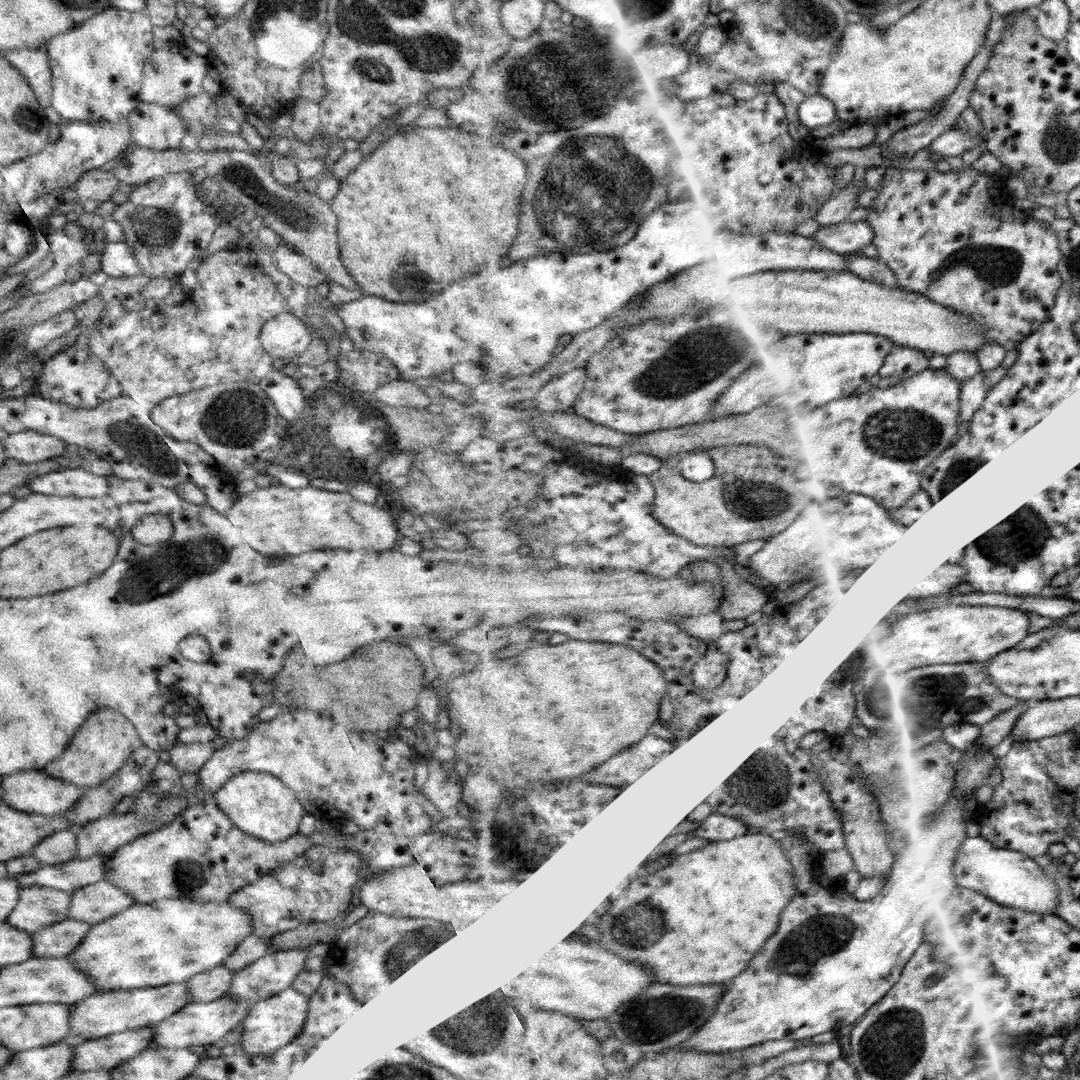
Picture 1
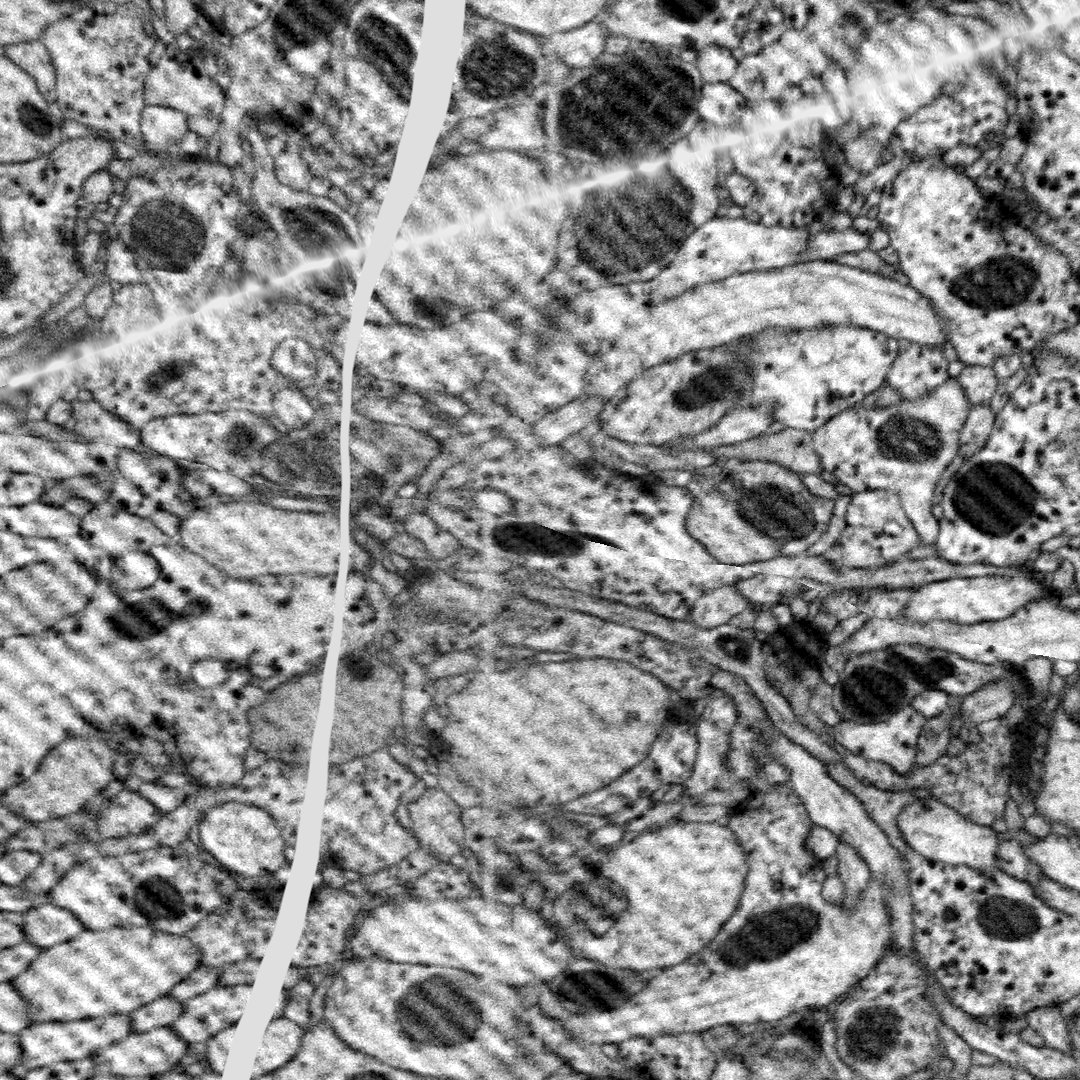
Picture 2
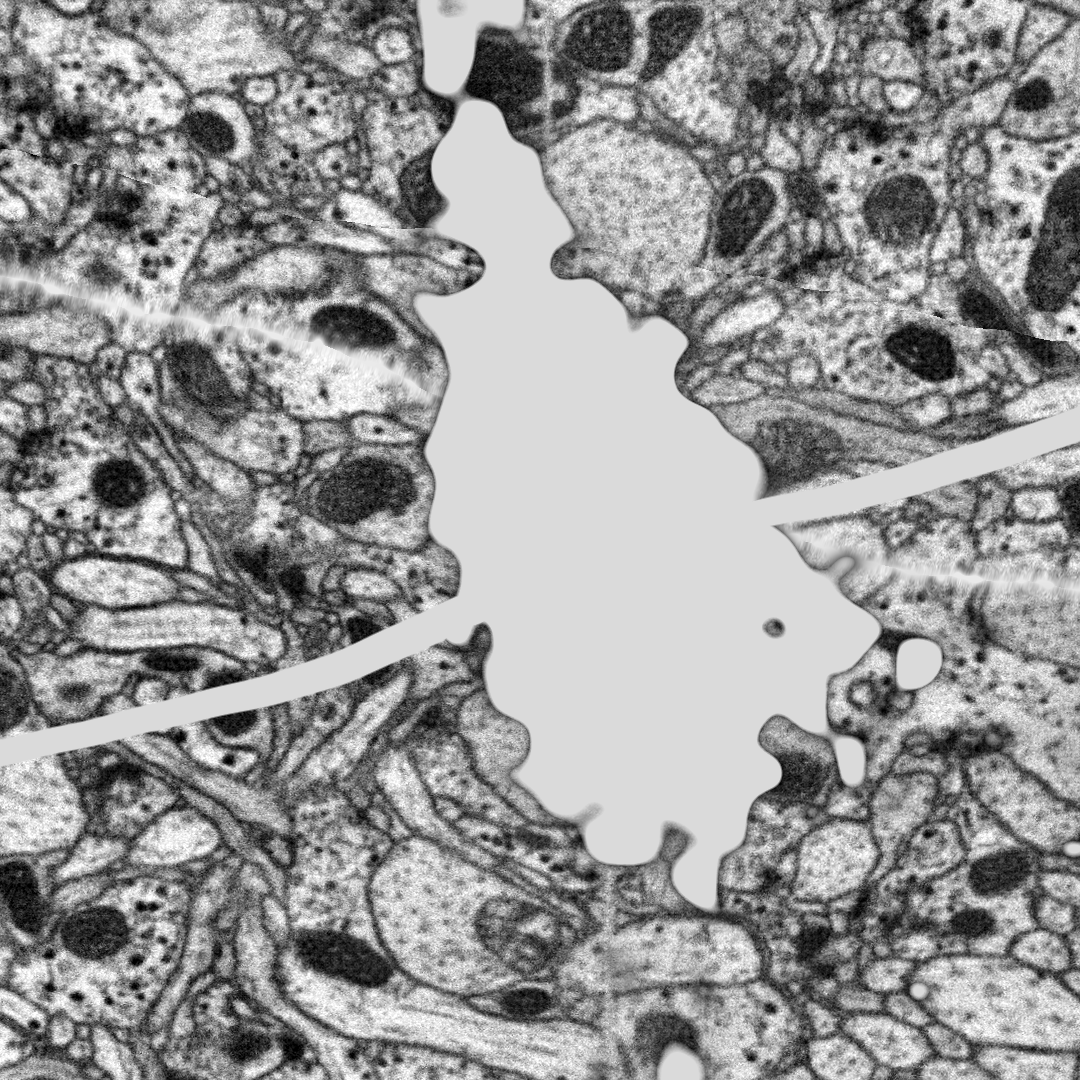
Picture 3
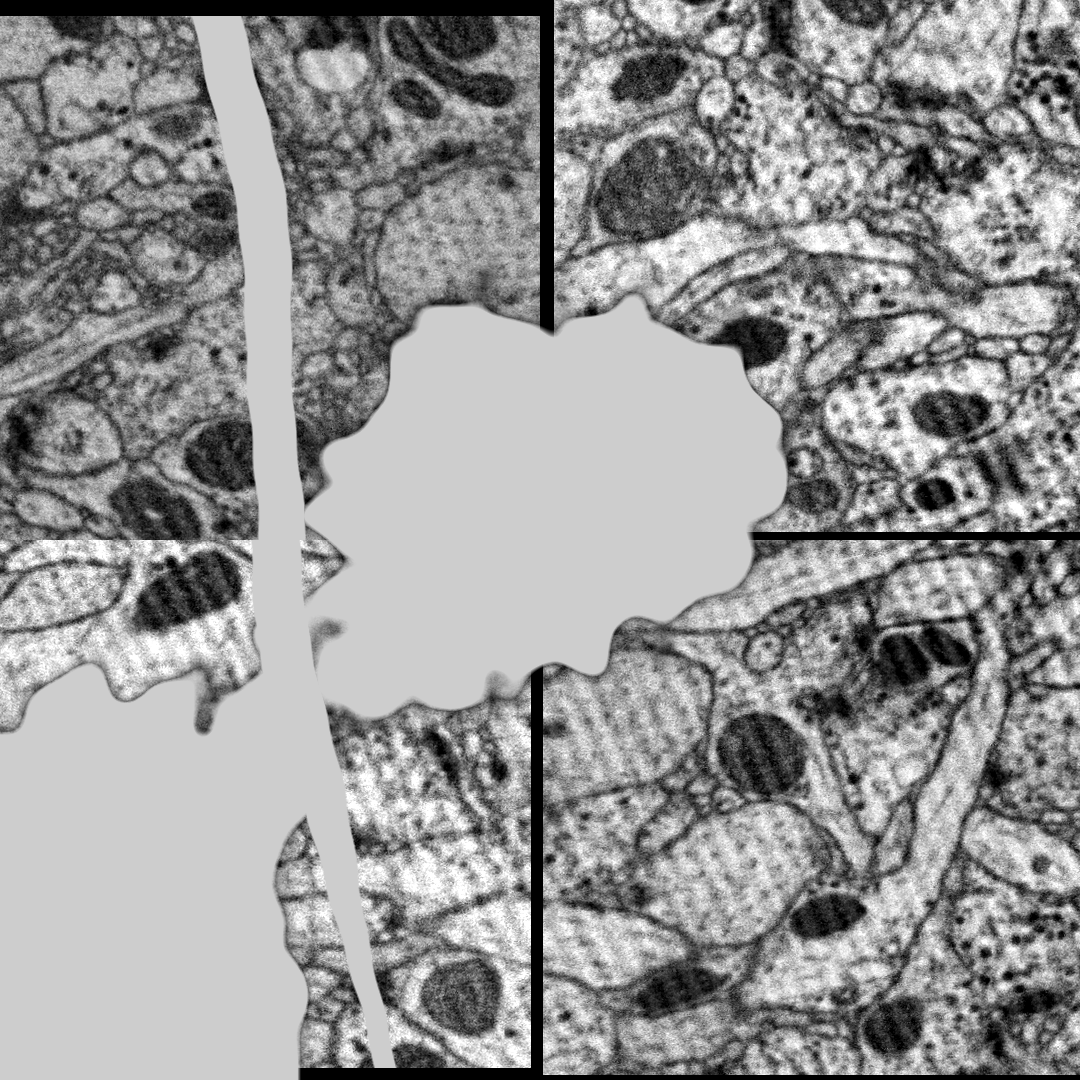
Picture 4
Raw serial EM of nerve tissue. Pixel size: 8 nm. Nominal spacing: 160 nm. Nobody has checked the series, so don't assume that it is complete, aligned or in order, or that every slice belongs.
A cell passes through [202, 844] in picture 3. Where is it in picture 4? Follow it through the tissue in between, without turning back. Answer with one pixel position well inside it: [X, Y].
[1025, 854]

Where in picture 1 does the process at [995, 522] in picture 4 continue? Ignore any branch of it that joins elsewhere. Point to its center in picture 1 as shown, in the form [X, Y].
[847, 533]

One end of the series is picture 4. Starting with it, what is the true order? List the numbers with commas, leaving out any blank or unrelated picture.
4, 1, 2, 3

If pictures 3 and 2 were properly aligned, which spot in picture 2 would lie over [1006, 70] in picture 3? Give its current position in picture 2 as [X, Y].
[52, 93]

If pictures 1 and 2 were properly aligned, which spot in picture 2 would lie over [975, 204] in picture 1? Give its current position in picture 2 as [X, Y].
[999, 210]

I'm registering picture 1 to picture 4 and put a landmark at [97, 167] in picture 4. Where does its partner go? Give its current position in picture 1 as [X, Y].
[115, 142]

